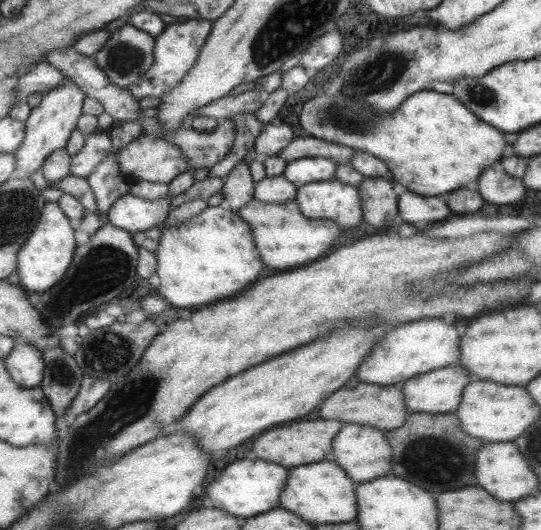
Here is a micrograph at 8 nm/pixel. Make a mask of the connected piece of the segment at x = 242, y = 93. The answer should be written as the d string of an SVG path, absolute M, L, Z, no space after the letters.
M244 87L194 109L194 111L189 113L188 117L184 117L184 121L187 122L196 116L206 116L218 120L219 118L227 119L229 115L239 113L253 115L253 111L256 111L262 105L267 95L268 93L264 91L253 91L252 89Z

